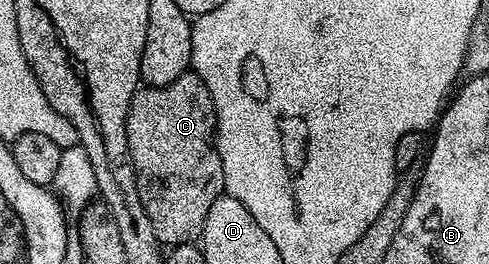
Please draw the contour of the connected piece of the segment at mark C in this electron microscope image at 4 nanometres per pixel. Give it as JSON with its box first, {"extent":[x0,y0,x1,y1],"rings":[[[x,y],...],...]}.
{"extent":[124,72,225,247],"rings":[[[189,72],[165,86],[144,86],[132,98],[124,127],[128,156],[136,166],[136,183],[142,204],[146,208],[146,216],[150,216],[150,224],[154,224],[154,232],[161,247],[195,243],[201,237],[211,204],[216,197],[225,193],[222,160],[214,141],[216,109],[210,100],[206,84],[202,84],[197,74]]]}

